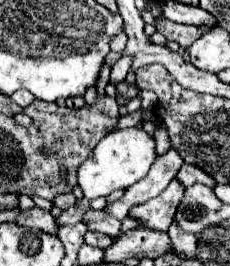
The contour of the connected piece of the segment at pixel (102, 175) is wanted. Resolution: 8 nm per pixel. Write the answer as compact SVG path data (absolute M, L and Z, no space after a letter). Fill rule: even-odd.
M141 126L109 132L95 146L89 160L85 160L79 166L79 172L77 172L79 186L81 186L83 194L85 194L85 198L89 198L89 200L99 198L99 196L109 196L113 190L129 188L137 180L141 180L149 172L149 168L153 166L157 156L159 154L155 152L155 138L149 136Z

